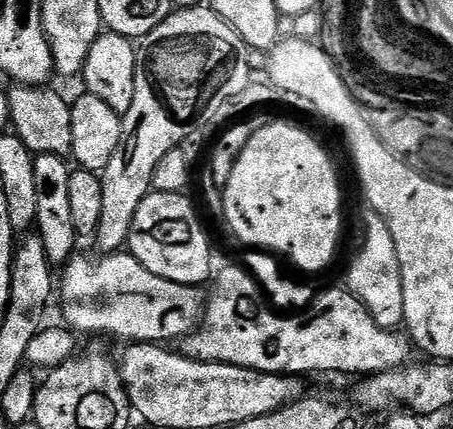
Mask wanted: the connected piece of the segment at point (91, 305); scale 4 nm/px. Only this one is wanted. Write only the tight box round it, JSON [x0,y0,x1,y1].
[59,253,203,345]

